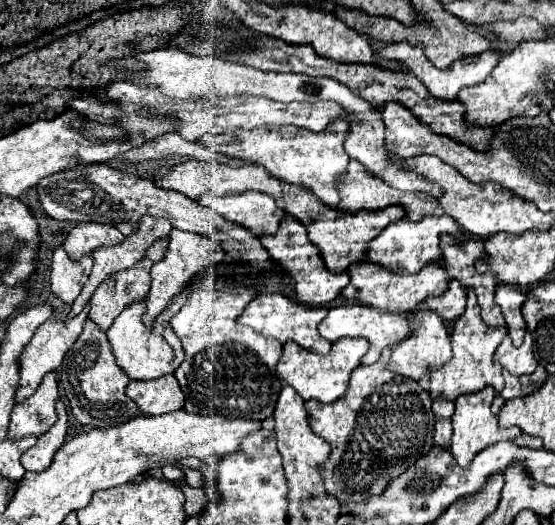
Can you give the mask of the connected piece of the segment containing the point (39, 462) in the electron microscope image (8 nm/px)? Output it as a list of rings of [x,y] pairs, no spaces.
[[[56,399],[56,413],[58,413],[58,421],[44,435],[38,437],[34,447],[30,447],[22,455],[22,465],[26,467],[26,471],[44,471],[52,463],[56,451],[64,445],[68,415],[66,415],[66,405],[62,399]]]

